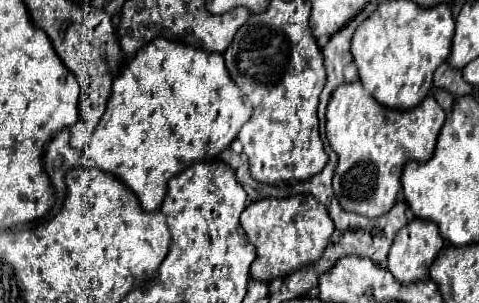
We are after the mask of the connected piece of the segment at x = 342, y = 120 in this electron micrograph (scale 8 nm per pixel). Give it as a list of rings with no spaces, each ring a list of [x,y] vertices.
[[[361,82],[339,86],[327,106],[327,138],[331,148],[339,156],[339,164],[333,174],[333,190],[343,210],[355,212],[367,218],[377,218],[387,214],[395,204],[397,192],[401,190],[399,180],[401,180],[403,166],[409,160],[427,162],[433,156],[443,122],[445,122],[445,110],[439,106],[439,102],[431,94],[417,108],[389,110],[381,106],[379,102],[375,102],[375,98],[371,98],[371,94],[361,86]]]

